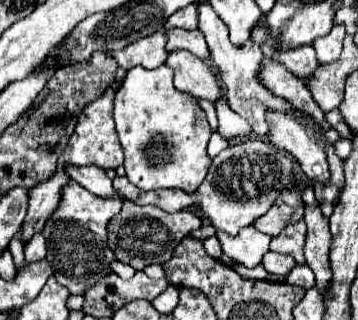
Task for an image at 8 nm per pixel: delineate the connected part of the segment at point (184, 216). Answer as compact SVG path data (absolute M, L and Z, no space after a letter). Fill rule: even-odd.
M127 200L127 202L123 202L121 214L113 222L109 222L109 244L113 246L113 252L117 254L119 262L129 264L135 270L143 270L149 264L167 262L171 258L171 254L173 254L173 246L177 246L177 242L181 242L181 238L189 236L197 228L201 228L201 218L191 210L179 210L179 212L169 214L169 212L157 208L157 206L137 206L137 204Z

